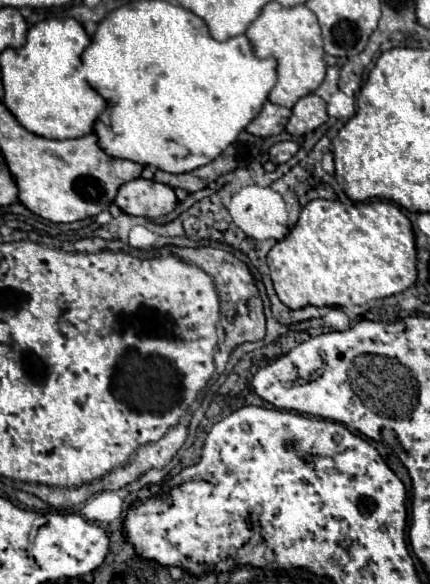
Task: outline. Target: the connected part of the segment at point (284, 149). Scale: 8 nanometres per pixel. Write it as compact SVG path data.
M277 142L275 146L271 146L269 150L269 158L273 164L283 164L287 162L291 156L295 156L299 150L299 144L297 142Z

